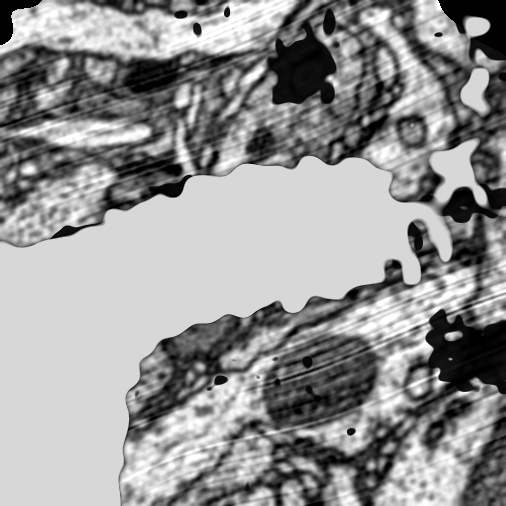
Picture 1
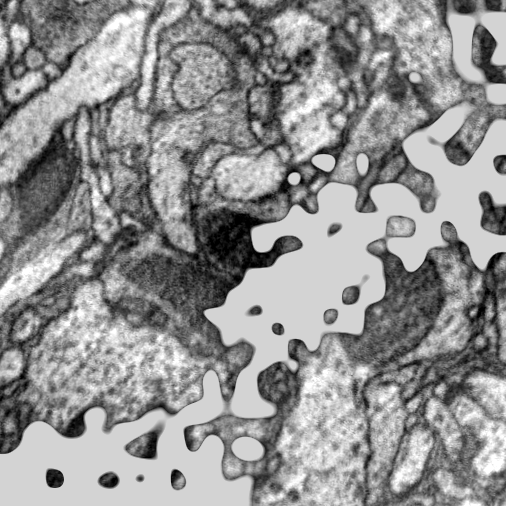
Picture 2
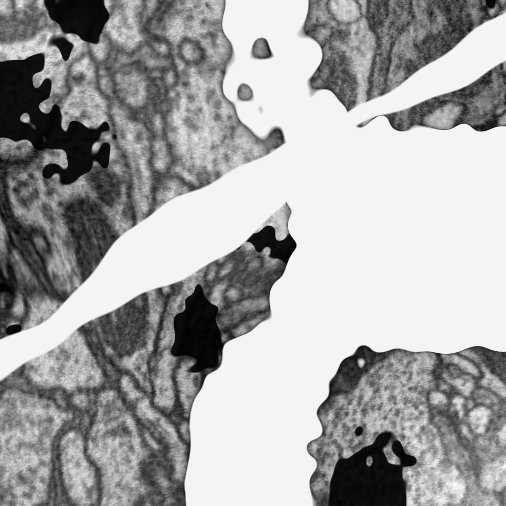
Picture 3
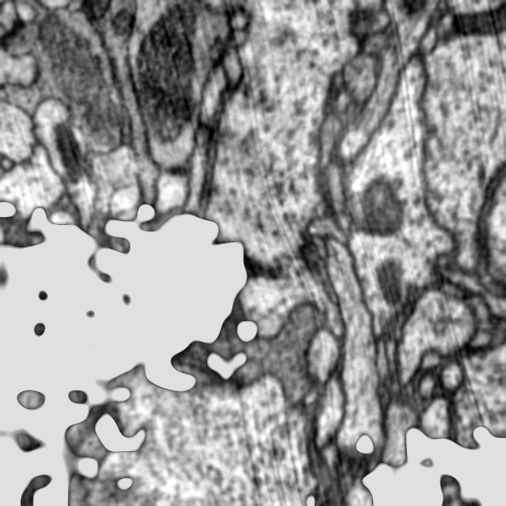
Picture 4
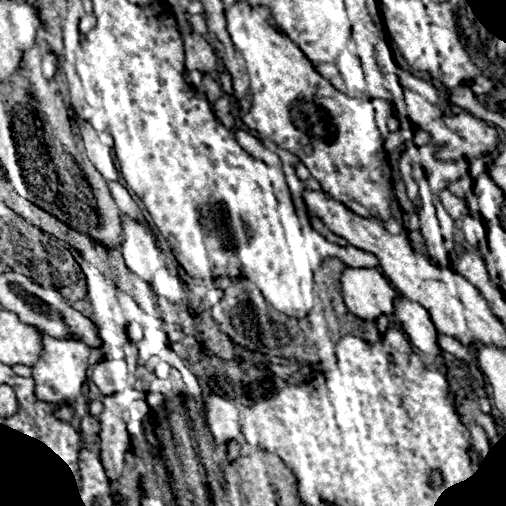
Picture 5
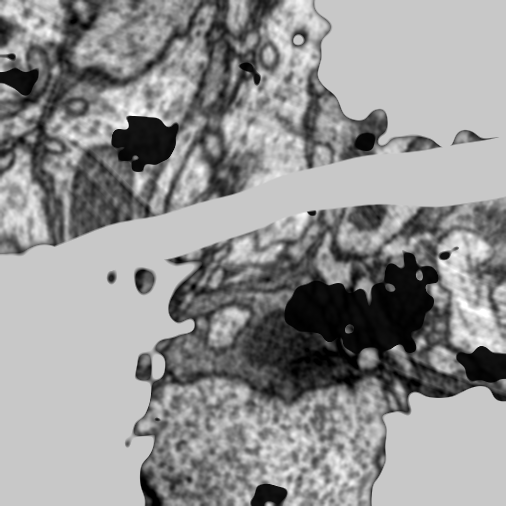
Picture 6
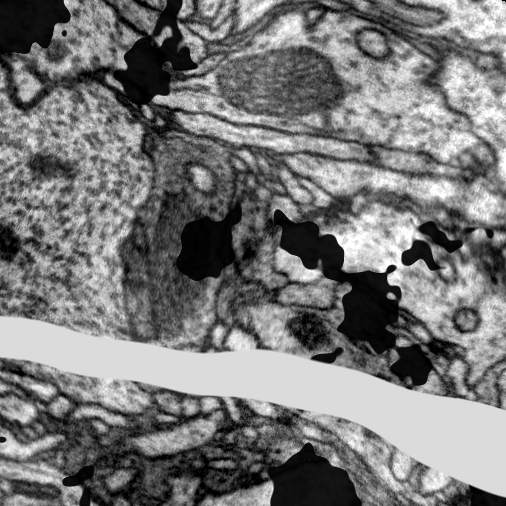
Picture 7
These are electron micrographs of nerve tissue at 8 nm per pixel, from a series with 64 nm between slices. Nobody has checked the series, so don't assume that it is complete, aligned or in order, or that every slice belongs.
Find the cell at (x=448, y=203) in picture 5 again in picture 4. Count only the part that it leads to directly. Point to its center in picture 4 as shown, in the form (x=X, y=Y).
(x=431, y=361)

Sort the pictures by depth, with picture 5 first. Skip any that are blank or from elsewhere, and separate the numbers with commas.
5, 4, 3, 6, 7, 1, 2

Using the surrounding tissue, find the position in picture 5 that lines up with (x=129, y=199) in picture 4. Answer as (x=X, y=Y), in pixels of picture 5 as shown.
(x=124, y=308)

